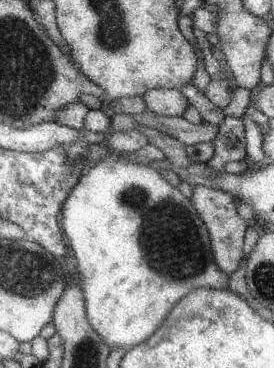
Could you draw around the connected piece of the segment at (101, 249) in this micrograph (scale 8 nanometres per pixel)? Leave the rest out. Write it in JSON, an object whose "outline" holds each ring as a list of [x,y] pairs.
{"outline":[[[102,152],[96,159],[91,162],[89,171],[80,175],[79,180],[69,191],[67,198],[61,207],[61,227],[62,233],[67,237],[69,245],[73,250],[73,255],[77,260],[77,271],[81,280],[82,297],[84,300],[84,311],[87,322],[91,330],[103,341],[103,344],[111,350],[133,348],[137,346],[143,339],[147,339],[157,327],[159,323],[165,319],[165,315],[169,313],[169,309],[175,305],[177,299],[181,299],[191,289],[198,288],[225,288],[228,285],[228,279],[225,277],[215,264],[212,250],[210,247],[210,238],[208,230],[197,216],[196,210],[190,203],[190,199],[186,199],[177,188],[172,187],[157,173],[157,169],[153,169],[152,165],[137,164],[130,160],[125,162],[118,156],[110,156]]]}

